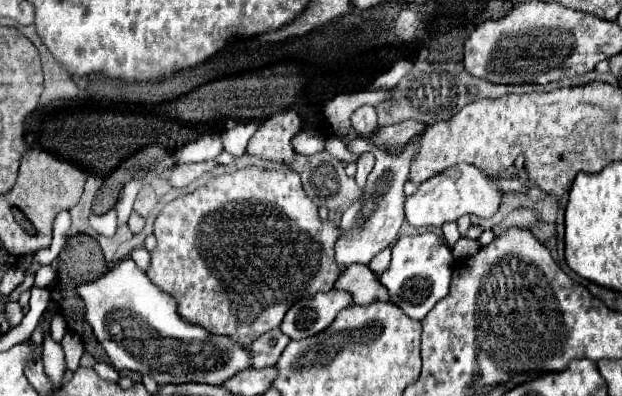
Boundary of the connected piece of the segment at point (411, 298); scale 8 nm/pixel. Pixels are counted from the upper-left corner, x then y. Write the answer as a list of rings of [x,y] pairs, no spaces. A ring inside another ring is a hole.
[[[425,232],[419,236],[401,236],[393,246],[393,258],[389,268],[379,276],[395,302],[409,318],[423,320],[427,312],[449,294],[449,282],[453,274],[453,254],[445,246],[443,236]]]

